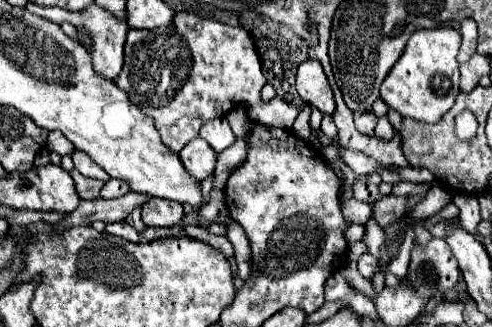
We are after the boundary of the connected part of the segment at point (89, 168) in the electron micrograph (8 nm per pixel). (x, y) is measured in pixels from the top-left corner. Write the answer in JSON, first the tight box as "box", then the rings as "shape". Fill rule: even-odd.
{"box":[73,150,109,182],"shape":[[[75,150],[73,162],[75,162],[75,170],[79,170],[83,176],[97,178],[97,180],[103,180],[103,182],[109,180],[109,174],[105,174],[105,170],[101,170],[101,166],[97,166],[97,162],[93,162],[85,152]]]}

